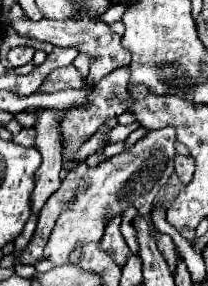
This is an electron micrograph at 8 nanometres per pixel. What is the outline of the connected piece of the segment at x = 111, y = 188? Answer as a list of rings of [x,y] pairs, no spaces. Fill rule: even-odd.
[[[172,127],[150,131],[132,149],[122,151],[120,155],[114,155],[102,161],[98,167],[90,169],[86,181],[82,181],[82,185],[78,187],[76,203],[56,221],[56,227],[46,245],[46,259],[56,265],[64,265],[68,263],[68,253],[76,245],[98,243],[106,225],[104,213],[122,213],[128,205],[134,205],[140,213],[150,211],[158,189],[168,181],[174,171],[174,141],[176,137]],[[128,183],[132,183],[130,189]]]

